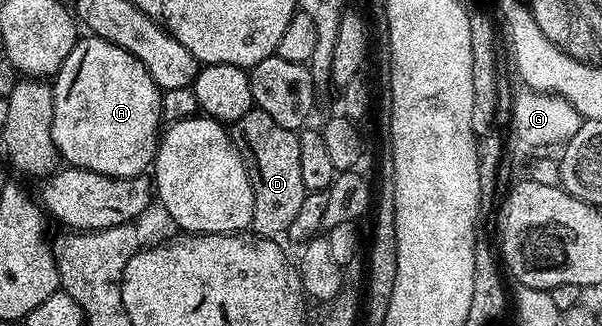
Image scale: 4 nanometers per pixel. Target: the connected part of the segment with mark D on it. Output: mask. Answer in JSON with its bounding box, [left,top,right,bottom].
[229,108,308,239]

